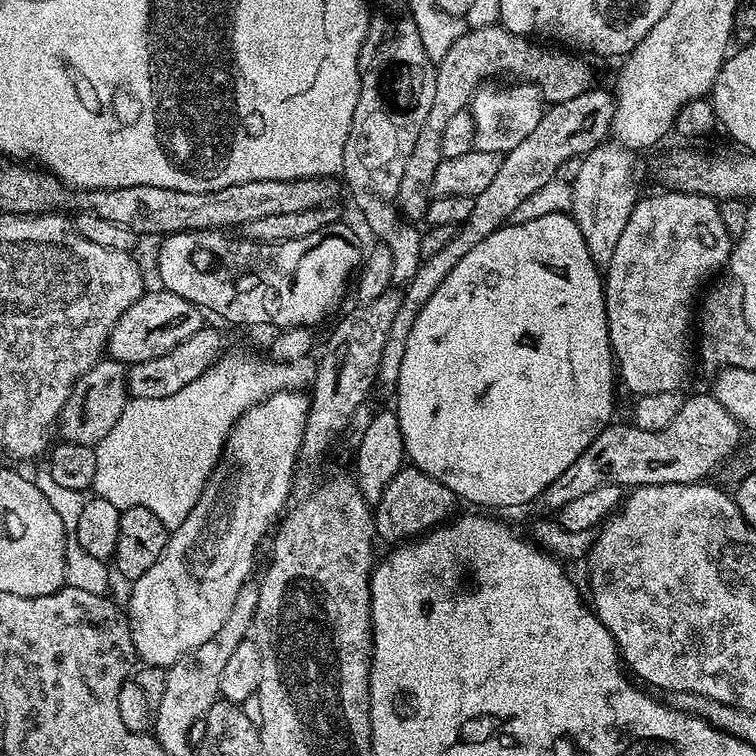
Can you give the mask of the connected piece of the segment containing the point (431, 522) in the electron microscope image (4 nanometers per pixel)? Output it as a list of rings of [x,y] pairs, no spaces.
[[[405,466],[398,474],[394,474],[394,478],[390,478],[386,490],[382,490],[382,498],[375,501],[376,536],[391,542],[404,542],[422,536],[445,523],[457,511],[456,504],[458,497],[442,486],[442,482],[430,478],[430,474],[420,468]]]

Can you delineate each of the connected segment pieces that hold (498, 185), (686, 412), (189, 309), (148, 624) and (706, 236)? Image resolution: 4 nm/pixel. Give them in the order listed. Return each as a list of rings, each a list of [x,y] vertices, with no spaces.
[[[593,86],[587,92],[578,94],[578,98],[570,98],[566,102],[558,102],[545,107],[537,128],[533,130],[514,150],[503,153],[504,161],[498,166],[498,174],[490,181],[490,186],[482,190],[482,194],[474,197],[474,210],[470,210],[470,218],[453,231],[450,242],[438,250],[438,254],[425,256],[418,266],[418,274],[410,283],[403,285],[402,306],[398,306],[398,314],[394,314],[394,322],[390,326],[390,334],[386,338],[386,346],[382,346],[382,362],[378,362],[376,371],[375,391],[391,397],[396,390],[398,370],[402,368],[402,354],[406,348],[406,338],[414,326],[414,318],[422,310],[422,306],[430,300],[434,290],[446,282],[446,274],[482,242],[482,238],[490,238],[509,223],[511,214],[530,194],[537,193],[537,189],[546,182],[556,179],[558,166],[562,162],[575,156],[583,158],[590,150],[609,139],[612,131],[612,119],[616,109],[616,97],[599,86]]]
[[[689,395],[684,401],[682,410],[678,410],[674,422],[670,422],[666,430],[638,430],[631,422],[609,424],[602,430],[602,434],[598,434],[598,438],[594,438],[594,442],[590,442],[590,446],[586,446],[586,450],[582,450],[582,454],[578,454],[578,458],[574,458],[574,462],[570,462],[568,469],[562,470],[562,474],[558,474],[558,478],[554,478],[550,486],[546,486],[546,490],[540,495],[539,503],[545,504],[550,510],[549,513],[555,514],[562,506],[568,505],[573,498],[585,496],[589,490],[598,490],[598,486],[607,484],[621,486],[694,484],[703,481],[711,477],[708,475],[719,464],[720,467],[727,465],[728,461],[733,458],[734,453],[742,444],[740,435],[742,435],[740,423],[730,414],[726,414],[724,407],[712,395],[692,397]]]
[[[163,290],[145,291],[138,302],[118,318],[108,339],[107,355],[125,366],[150,362],[150,358],[162,358],[162,354],[170,354],[174,346],[186,342],[190,334],[198,334],[198,330],[205,327],[204,316],[201,309],[186,298],[178,298],[178,294]]]
[[[296,391],[275,392],[240,416],[224,443],[219,464],[210,474],[198,502],[194,502],[194,510],[186,514],[182,526],[171,529],[158,562],[154,562],[142,578],[131,581],[132,593],[128,596],[126,615],[136,655],[145,665],[167,670],[178,658],[214,638],[230,610],[234,610],[238,590],[249,583],[256,547],[263,542],[264,535],[266,540],[270,529],[281,519],[292,494],[292,478],[296,474],[296,458],[300,455],[302,434],[306,430],[309,402],[305,393],[303,396]]]
[[[671,190],[661,193],[661,196],[648,196],[645,200],[644,197],[637,199],[630,222],[626,222],[626,230],[622,230],[622,239],[618,241],[614,258],[610,258],[603,277],[614,368],[619,383],[623,387],[625,384],[633,397],[680,392],[683,389],[692,360],[694,364],[694,305],[698,293],[719,273],[716,271],[723,264],[725,267],[729,263],[734,243],[723,225],[720,204],[711,196]]]

